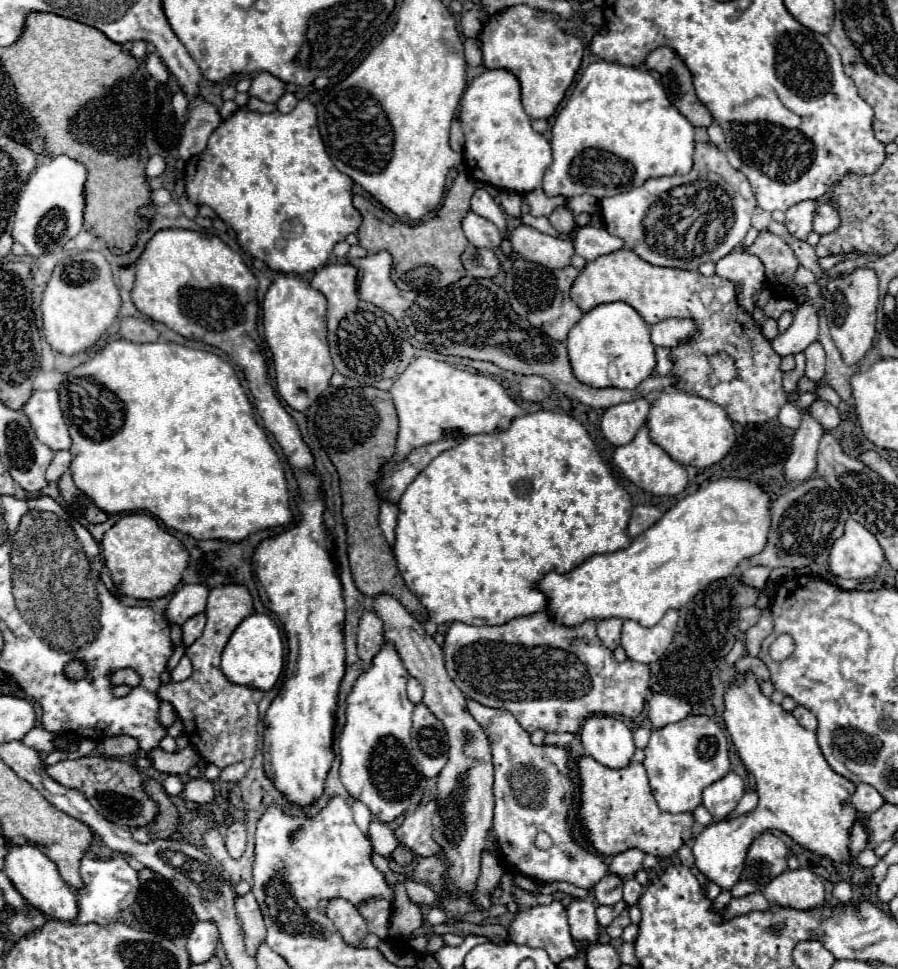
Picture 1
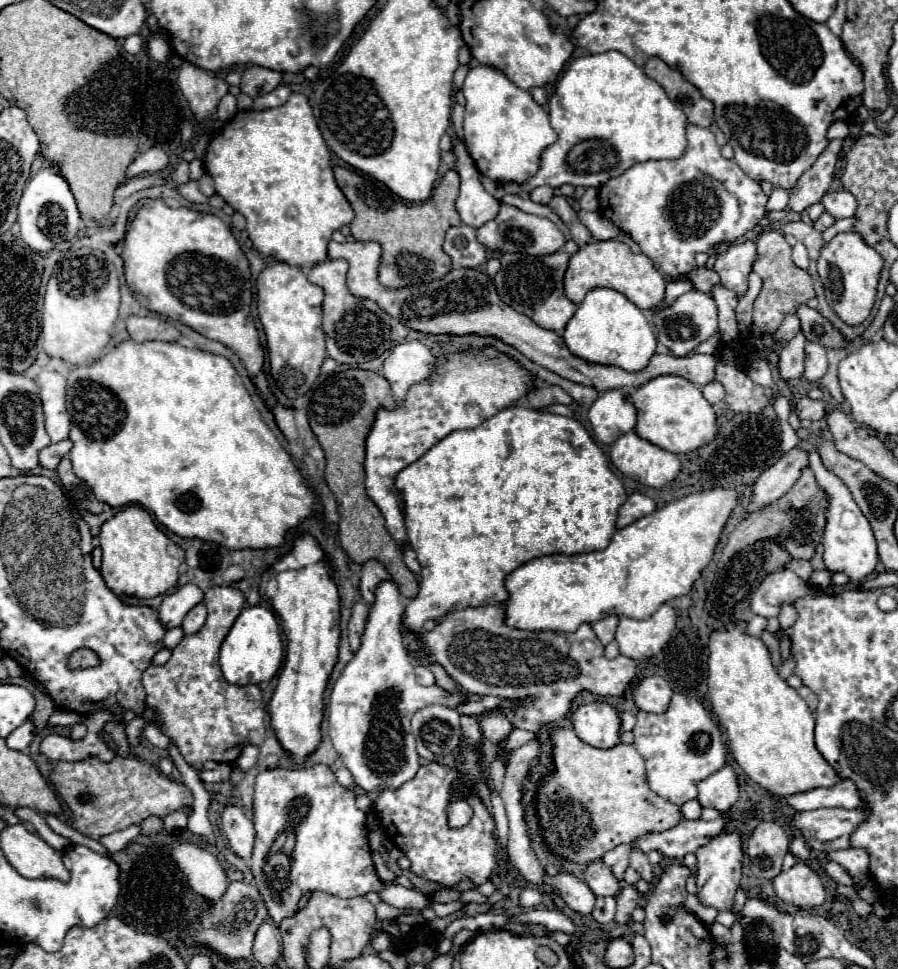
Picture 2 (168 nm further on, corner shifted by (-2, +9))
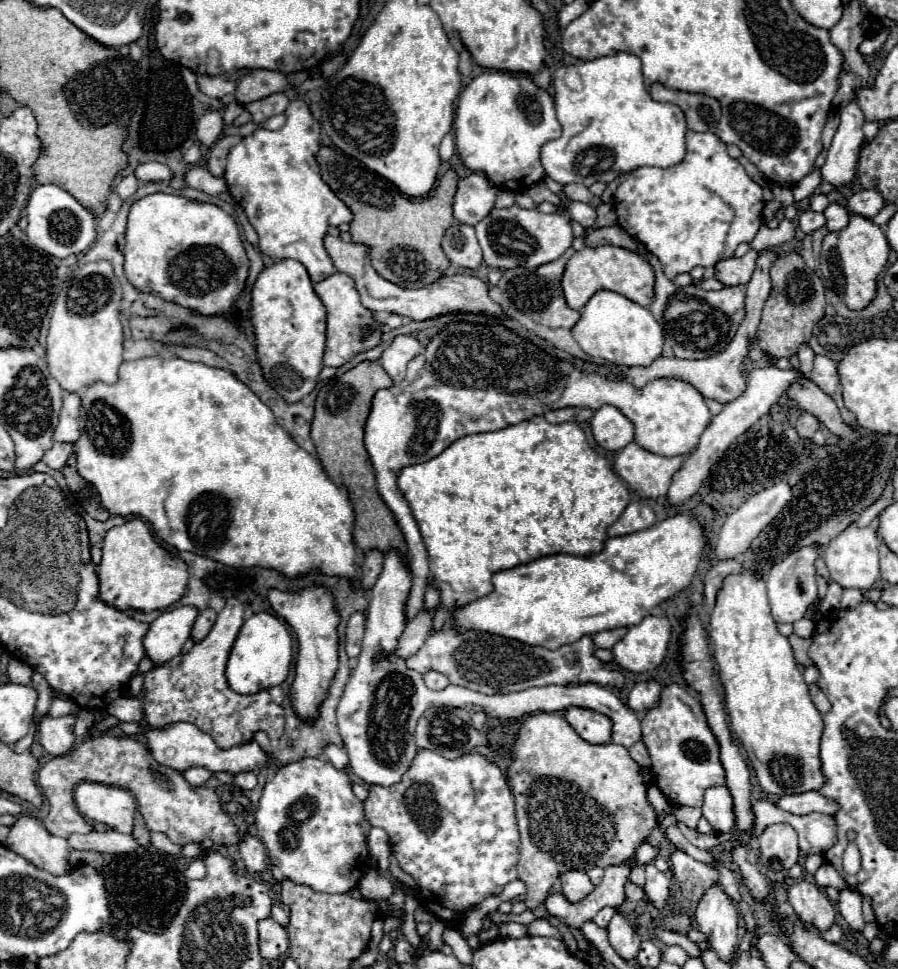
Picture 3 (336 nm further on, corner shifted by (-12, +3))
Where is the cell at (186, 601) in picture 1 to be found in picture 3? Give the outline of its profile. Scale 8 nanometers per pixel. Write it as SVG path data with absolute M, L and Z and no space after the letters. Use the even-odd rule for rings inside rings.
M179 605L169 611L163 611L149 627L145 635L147 655L161 667L177 653L181 653L183 643L191 635L191 627L199 615L199 609L193 605Z

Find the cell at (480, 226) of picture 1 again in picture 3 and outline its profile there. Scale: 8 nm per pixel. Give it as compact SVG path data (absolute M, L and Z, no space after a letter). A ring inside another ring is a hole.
M467 175L459 181L453 215L459 223L477 225L495 207L497 187L485 175Z

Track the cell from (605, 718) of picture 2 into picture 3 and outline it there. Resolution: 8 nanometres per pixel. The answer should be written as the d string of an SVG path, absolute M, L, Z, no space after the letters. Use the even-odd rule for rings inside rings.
M571 707L567 709L565 719L585 741L591 741L593 745L605 745L611 741L611 719L607 715L591 709Z

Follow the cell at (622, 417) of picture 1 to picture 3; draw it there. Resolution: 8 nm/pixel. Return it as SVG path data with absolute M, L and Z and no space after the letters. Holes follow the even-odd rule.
M603 405L591 419L595 441L605 451L621 451L635 437L635 425L613 405Z

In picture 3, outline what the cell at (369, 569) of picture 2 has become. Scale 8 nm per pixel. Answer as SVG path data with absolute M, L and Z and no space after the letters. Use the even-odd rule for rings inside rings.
M377 549L365 553L365 565L363 565L363 569L361 569L361 587L363 587L365 591L371 591L371 589L373 589L375 581L379 579L379 573L381 573L381 569L383 569L383 561L385 561L385 557L383 557L383 553L377 551Z

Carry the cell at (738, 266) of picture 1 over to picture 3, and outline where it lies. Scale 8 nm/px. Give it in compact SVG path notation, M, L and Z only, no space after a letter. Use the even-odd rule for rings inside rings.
M749 249L743 257L723 259L715 265L715 277L725 285L747 285L751 281L751 273L755 271L759 251Z

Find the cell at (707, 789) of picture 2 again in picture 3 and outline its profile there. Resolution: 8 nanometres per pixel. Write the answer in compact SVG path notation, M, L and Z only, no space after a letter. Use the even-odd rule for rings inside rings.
M717 785L717 787L707 789L701 811L703 811L703 817L713 825L715 831L731 831L735 825L733 797L727 785Z

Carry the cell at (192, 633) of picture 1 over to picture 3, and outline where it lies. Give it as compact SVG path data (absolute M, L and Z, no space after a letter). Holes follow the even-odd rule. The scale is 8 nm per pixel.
M203 609L203 611L199 613L195 625L193 625L193 631L191 631L193 641L201 641L201 639L205 639L207 633L211 631L215 619L217 619L217 613L215 613L213 609Z

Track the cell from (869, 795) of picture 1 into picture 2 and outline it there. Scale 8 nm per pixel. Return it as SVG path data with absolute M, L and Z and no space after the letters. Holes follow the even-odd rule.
M839 781L833 787L817 787L811 791L789 795L785 797L785 801L797 811L811 811L821 807L857 809L861 805L861 795L851 781Z

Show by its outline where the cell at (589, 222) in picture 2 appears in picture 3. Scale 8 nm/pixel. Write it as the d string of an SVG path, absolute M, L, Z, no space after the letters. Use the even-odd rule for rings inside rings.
M571 203L571 205L567 207L567 213L569 213L569 217L571 217L573 221L581 223L585 229L587 229L587 227L593 227L593 223L595 223L595 219L597 219L595 209L593 209L591 205L587 205L587 203Z

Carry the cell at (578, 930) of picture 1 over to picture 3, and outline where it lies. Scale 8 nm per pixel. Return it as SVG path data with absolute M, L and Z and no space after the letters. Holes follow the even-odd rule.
M567 871L561 875L561 893L569 901L583 901L587 893L591 893L593 883L583 871Z

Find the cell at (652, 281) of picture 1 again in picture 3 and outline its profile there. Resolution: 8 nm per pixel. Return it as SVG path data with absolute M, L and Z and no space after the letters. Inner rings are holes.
M605 245L605 247L585 247L581 251L577 251L565 267L563 273L563 281L561 281L567 305L571 309L581 311L585 307L585 303L597 293L597 291L615 291L635 303L639 303L641 307L649 307L649 303L655 297L655 271L653 267L635 251L623 249L623 247L613 247L613 245Z

